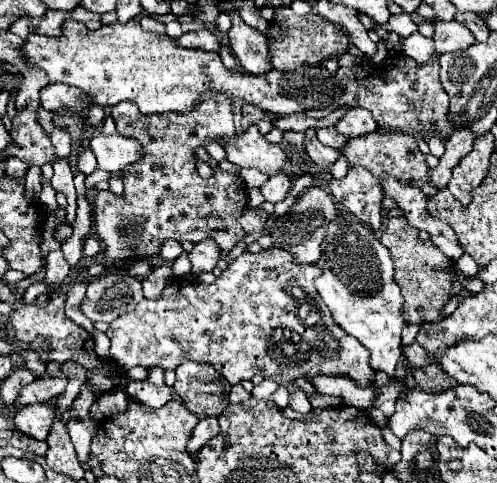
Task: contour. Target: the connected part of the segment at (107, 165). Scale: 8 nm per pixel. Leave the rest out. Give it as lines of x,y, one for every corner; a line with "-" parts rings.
119,133
115,135
97,135
89,143
93,155
97,157
99,169
117,173
125,165
135,163
137,159
143,157
143,149
135,139
121,137

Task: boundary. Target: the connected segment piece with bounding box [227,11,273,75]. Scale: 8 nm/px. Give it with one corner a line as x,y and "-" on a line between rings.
227,11
227,13
233,21
233,27
227,33
229,43
243,71
251,75
261,75
271,71
273,65
267,49
267,39
259,31
251,29
235,11

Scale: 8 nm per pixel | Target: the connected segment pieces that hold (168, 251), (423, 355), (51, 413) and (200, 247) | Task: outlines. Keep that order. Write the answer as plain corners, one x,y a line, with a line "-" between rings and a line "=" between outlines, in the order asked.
165,241
159,255
161,255
165,261
175,261
175,259
181,257
183,253
185,253
185,251
183,251
181,243
177,243
177,241
=
413,343
413,345
409,345
407,349
403,349
403,353
405,353
405,357
415,365
415,367
425,367
425,365
429,365
429,363
433,363
433,359
431,359
431,355
423,349
423,347
419,347
419,343
=
49,403
19,407
13,419
15,427
33,439
45,439
53,421
55,421
55,407
=
205,239
193,245
193,249
189,251
189,261
191,261
191,273
197,275
201,271
213,271
219,259
219,247
215,241

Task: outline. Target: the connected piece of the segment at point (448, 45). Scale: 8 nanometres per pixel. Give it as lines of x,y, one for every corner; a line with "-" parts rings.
437,21
435,23
435,35
433,35
433,43
437,53
447,53
447,51
459,51
459,49
467,49
475,43
473,33
457,23
457,21

